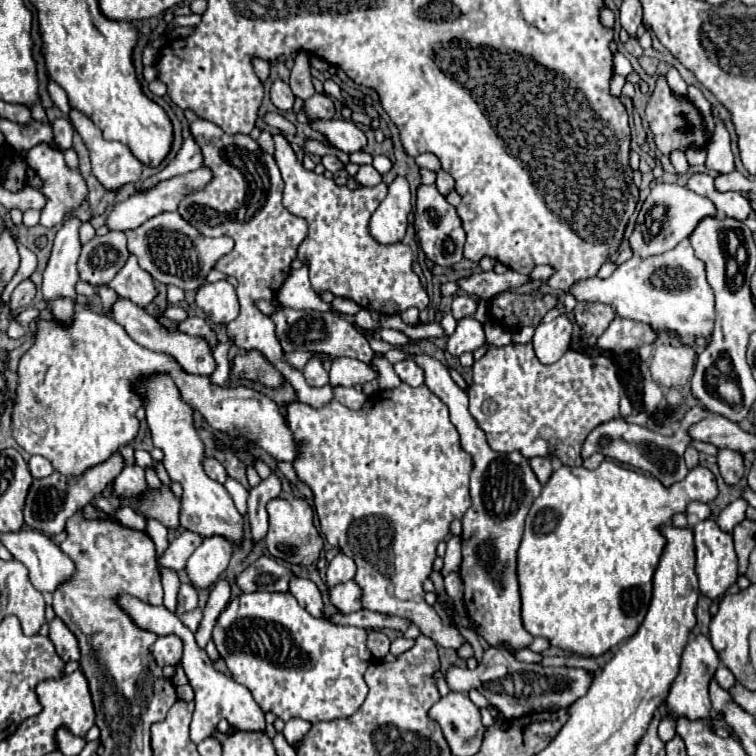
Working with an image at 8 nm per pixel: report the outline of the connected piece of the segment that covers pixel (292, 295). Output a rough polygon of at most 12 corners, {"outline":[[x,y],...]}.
{"outline":[[307,264],[293,270],[277,300],[295,310],[329,310],[309,280]]}

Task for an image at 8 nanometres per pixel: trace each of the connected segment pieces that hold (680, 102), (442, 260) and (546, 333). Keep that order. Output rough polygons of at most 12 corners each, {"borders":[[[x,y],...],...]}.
{"borders":[[[657,80],[645,110],[663,154],[707,142],[699,110]],[[437,186],[417,188],[415,226],[427,258],[463,258],[457,208]],[[567,316],[541,322],[533,348],[541,364],[569,350],[573,324]]]}

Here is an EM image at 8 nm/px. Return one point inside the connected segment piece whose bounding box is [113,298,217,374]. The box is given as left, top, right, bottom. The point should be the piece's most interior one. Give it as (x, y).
(195, 355)

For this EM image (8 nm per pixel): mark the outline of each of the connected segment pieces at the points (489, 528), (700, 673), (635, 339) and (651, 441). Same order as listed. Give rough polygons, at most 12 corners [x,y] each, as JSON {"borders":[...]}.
{"borders":[[[413,356],[473,458],[461,518],[465,608],[491,646],[527,648],[517,550],[541,482],[493,452],[449,368]],[[695,636],[667,696],[659,738],[675,736],[677,718],[711,714],[707,686],[719,668],[711,640]],[[615,318],[597,348],[623,354],[655,342],[651,326]],[[699,404],[673,436],[623,418],[599,424],[581,458],[595,452],[671,486],[689,472],[687,428],[707,418]]]}

